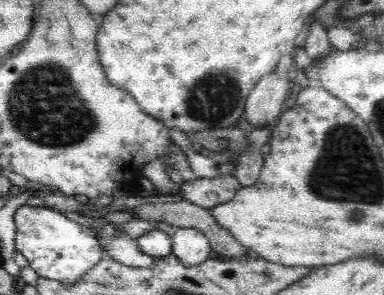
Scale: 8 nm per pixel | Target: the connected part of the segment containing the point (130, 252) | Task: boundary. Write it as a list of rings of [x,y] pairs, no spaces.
[[[107,224],[102,227],[91,227],[100,246],[104,245],[106,256],[113,258],[116,262],[126,266],[135,266],[136,268],[152,268],[155,257],[144,254],[140,250],[136,238],[130,238],[121,232],[123,224]]]

